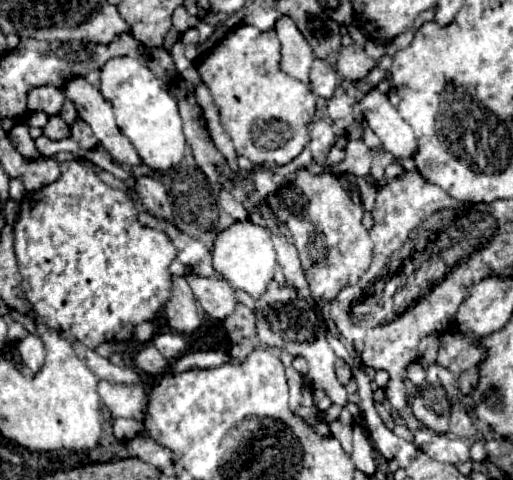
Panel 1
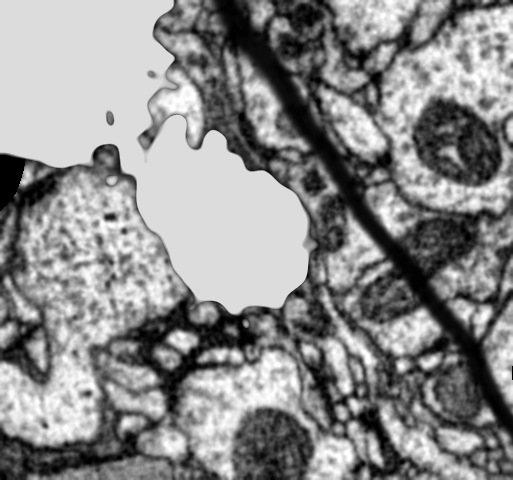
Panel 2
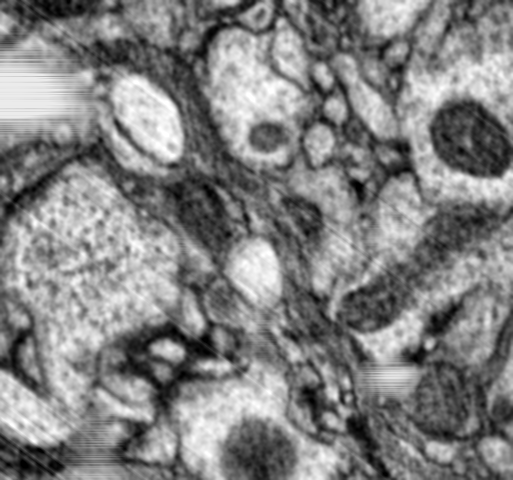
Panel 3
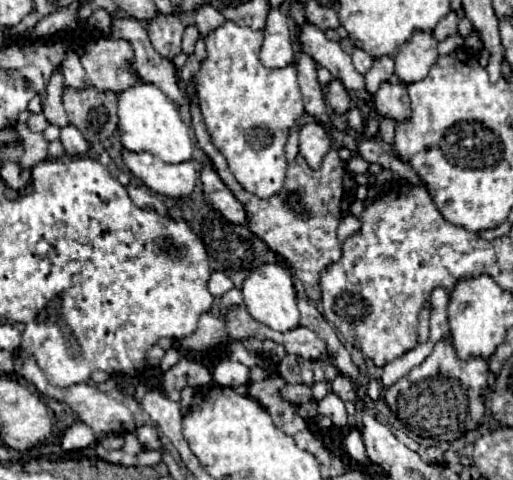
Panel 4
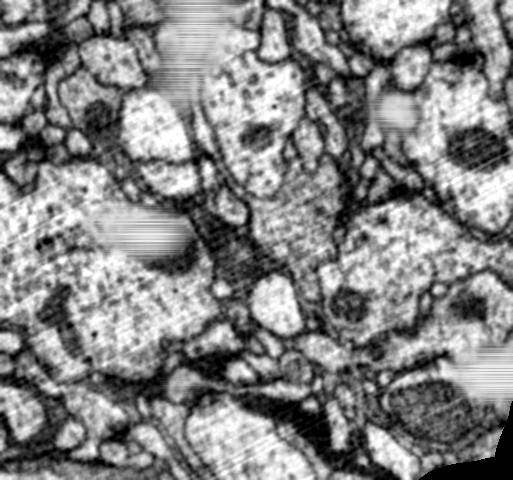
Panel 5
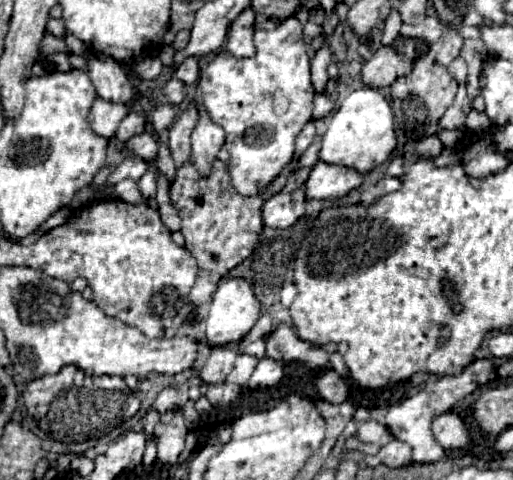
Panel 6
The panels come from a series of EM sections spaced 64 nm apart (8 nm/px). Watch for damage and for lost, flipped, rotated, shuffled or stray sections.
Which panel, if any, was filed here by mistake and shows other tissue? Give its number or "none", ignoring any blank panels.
none

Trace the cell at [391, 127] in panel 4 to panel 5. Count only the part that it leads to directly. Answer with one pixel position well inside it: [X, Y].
[393, 148]

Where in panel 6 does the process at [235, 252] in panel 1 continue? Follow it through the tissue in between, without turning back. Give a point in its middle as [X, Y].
[234, 309]

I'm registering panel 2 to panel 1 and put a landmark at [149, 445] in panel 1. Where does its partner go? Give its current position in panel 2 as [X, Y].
[160, 439]

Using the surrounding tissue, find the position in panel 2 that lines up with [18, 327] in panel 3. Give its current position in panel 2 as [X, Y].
[27, 322]

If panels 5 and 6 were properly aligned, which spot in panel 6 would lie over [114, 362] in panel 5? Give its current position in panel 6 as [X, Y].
[398, 362]

